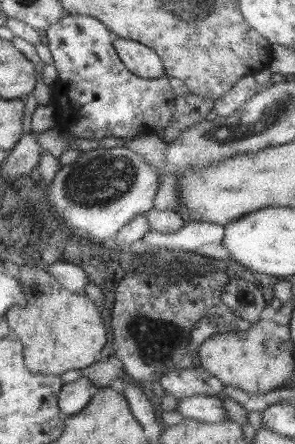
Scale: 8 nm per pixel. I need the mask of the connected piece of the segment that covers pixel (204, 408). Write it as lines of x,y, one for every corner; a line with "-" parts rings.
189,396
189,398
181,398
177,403
177,411
184,418
193,418
207,422
207,424
215,424
221,422
227,417
227,411
223,407
223,399
215,396

